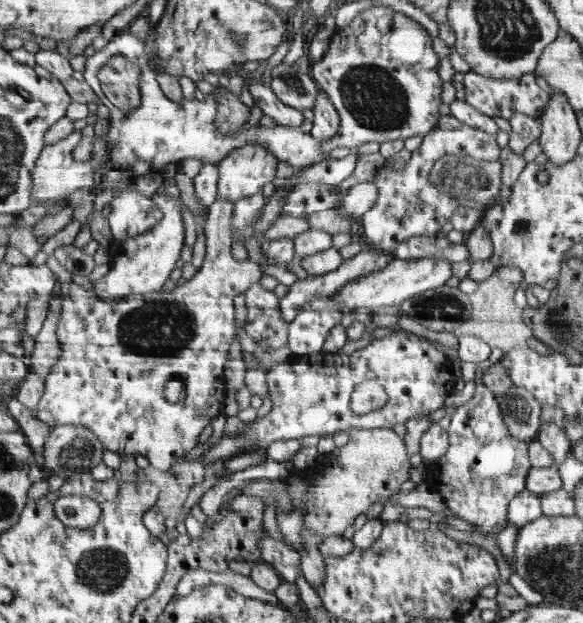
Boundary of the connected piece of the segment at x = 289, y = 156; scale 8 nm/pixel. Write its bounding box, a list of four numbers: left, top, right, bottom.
[33,27,329,241]

